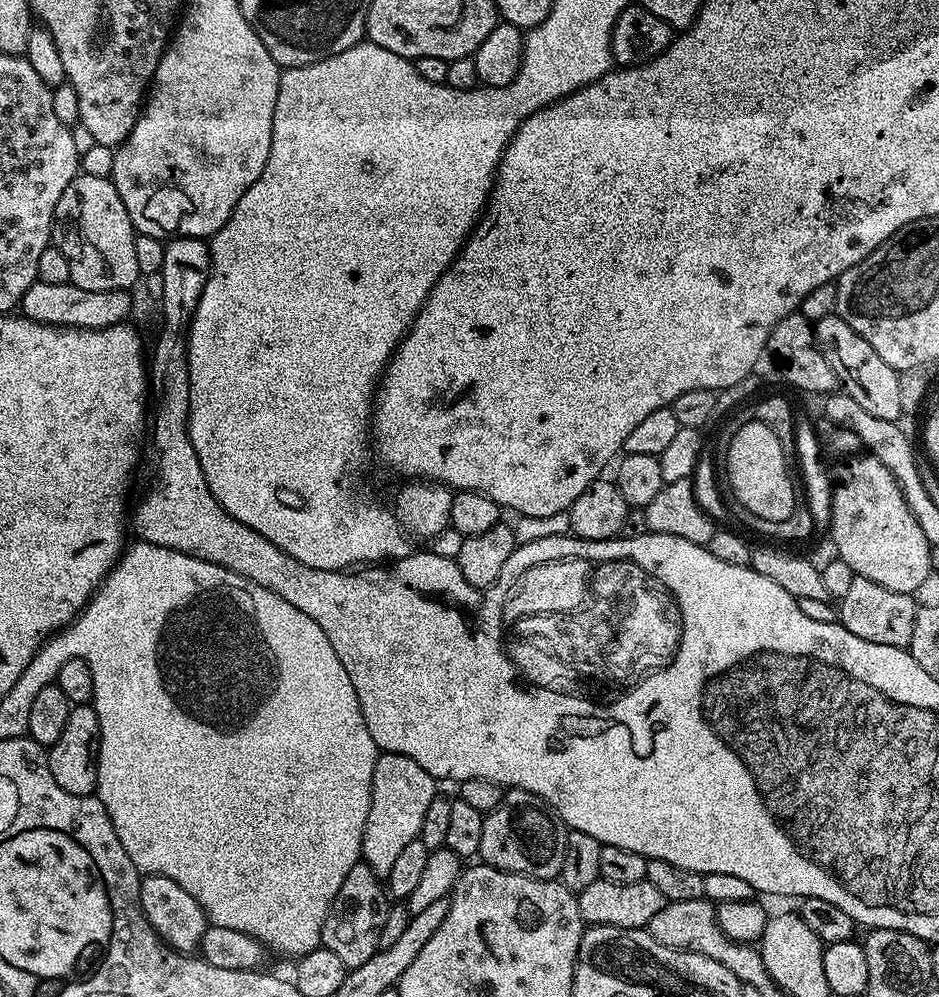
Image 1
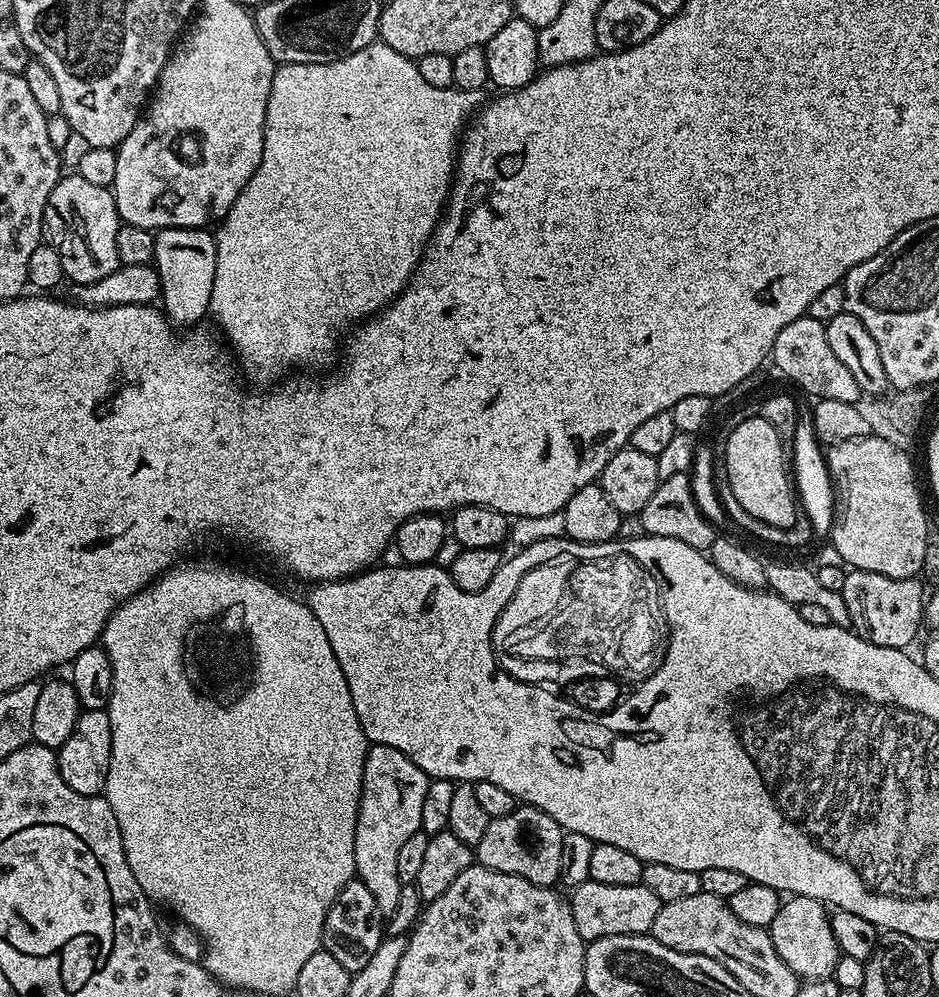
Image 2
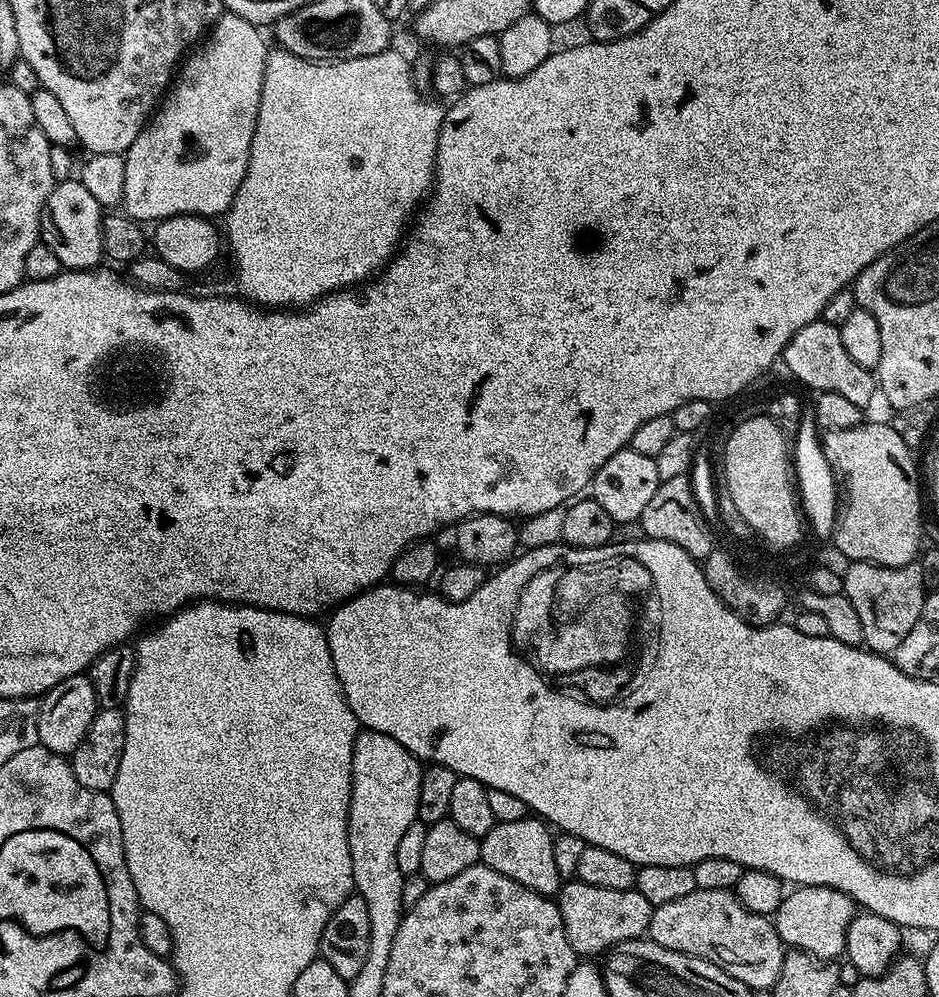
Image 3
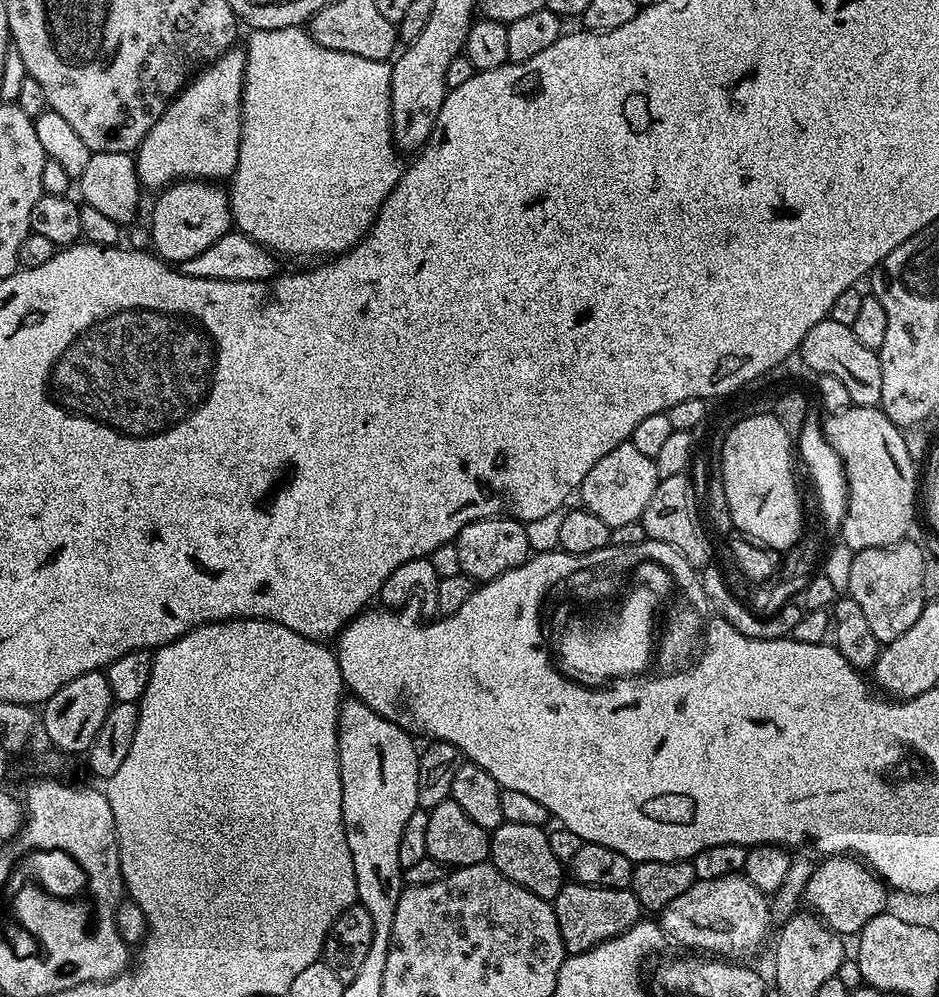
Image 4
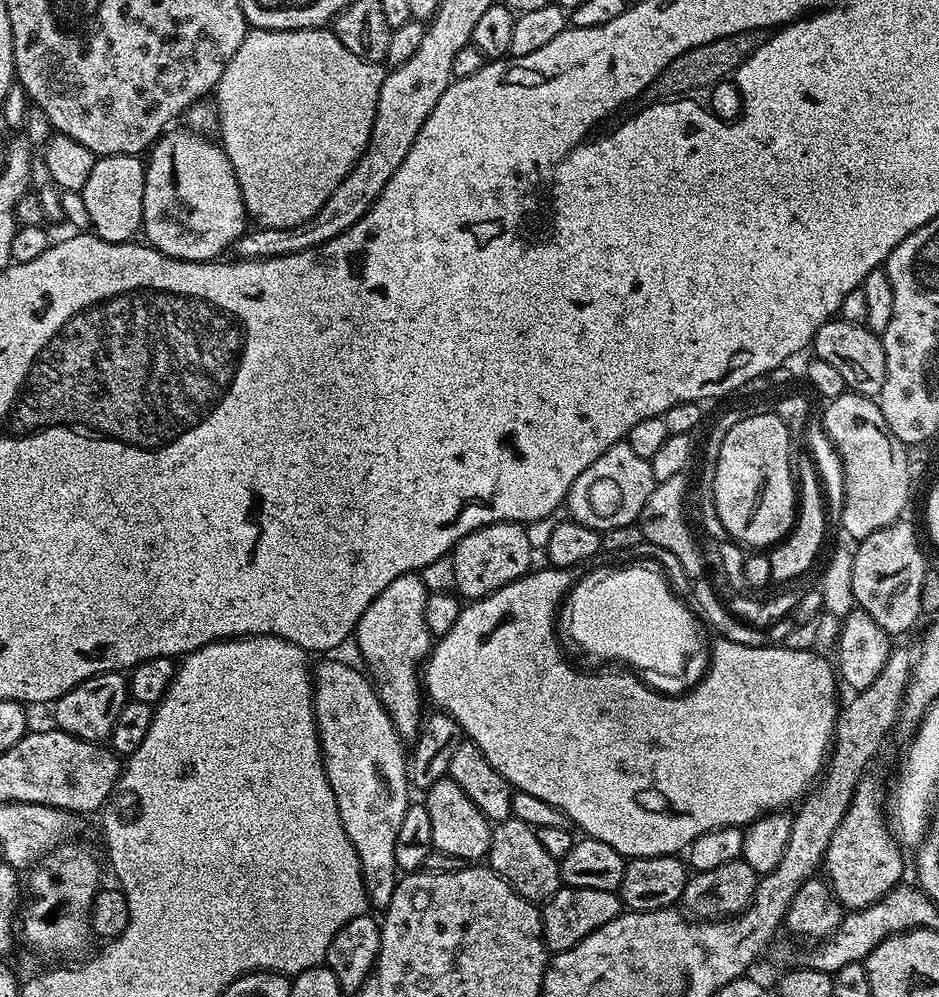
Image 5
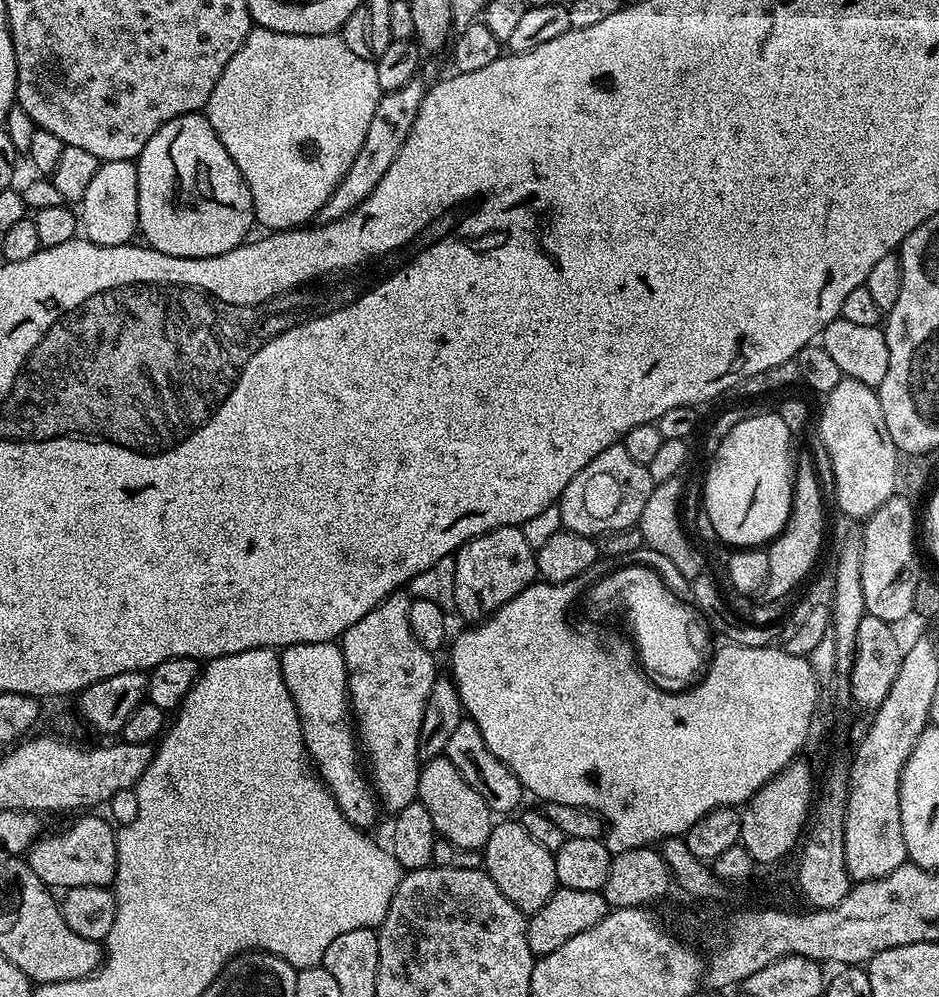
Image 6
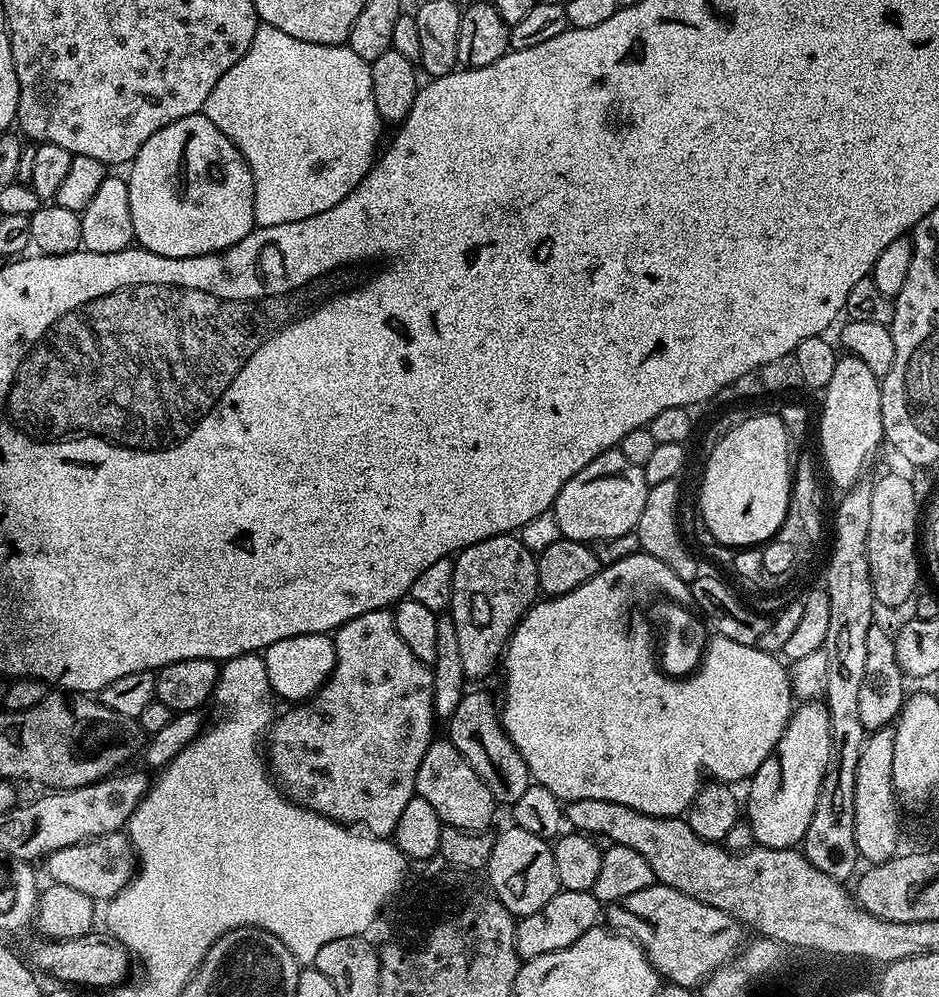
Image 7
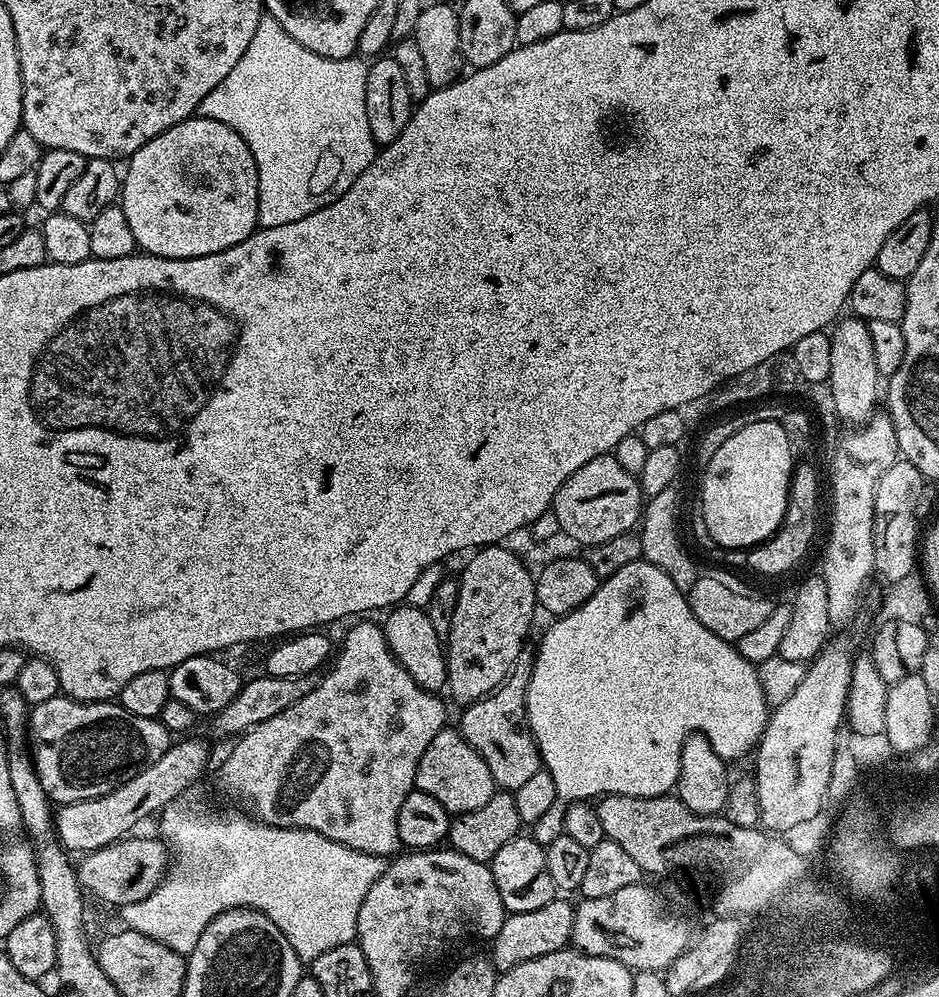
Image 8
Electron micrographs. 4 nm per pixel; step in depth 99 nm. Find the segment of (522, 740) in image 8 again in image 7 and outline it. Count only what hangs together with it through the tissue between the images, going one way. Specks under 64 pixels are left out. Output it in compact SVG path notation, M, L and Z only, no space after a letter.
M465 691L462 702L458 702L457 709L452 717L446 722L447 739L452 745L470 762L470 767L474 769L474 774L486 782L486 790L496 799L497 805L510 806L526 794L528 785L533 783L533 778L528 773L526 762L522 754L510 742L510 738L504 732L504 726L500 722L498 704L492 701L492 696L488 692Z

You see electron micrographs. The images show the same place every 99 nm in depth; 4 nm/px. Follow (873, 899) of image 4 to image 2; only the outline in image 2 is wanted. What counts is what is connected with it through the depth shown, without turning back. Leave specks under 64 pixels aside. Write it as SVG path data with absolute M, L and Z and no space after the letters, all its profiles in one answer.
M805 896L785 899L778 914L774 914L770 931L774 950L778 950L778 958L782 958L782 962L786 962L786 966L794 970L794 974L799 976L801 981L832 979L842 953L834 938L829 913L819 900Z

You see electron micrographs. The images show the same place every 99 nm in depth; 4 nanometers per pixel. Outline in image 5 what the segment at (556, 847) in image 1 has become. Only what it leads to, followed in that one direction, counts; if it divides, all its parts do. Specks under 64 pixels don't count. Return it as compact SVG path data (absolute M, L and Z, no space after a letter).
M515 818L499 821L493 827L487 863L522 898L533 902L547 902L560 887L560 861L551 856L538 842L536 829Z

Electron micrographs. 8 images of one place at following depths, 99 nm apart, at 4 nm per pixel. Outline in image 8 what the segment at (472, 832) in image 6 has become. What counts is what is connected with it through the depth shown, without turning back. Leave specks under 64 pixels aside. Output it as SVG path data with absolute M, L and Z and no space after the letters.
M445 726L441 732L434 734L434 742L426 746L418 762L414 788L415 791L438 798L438 802L442 802L442 806L450 814L478 810L478 806L486 806L486 802L490 802L490 798L498 790L490 774L490 766L486 766L478 750L474 750L474 746L466 742L464 735L452 726Z

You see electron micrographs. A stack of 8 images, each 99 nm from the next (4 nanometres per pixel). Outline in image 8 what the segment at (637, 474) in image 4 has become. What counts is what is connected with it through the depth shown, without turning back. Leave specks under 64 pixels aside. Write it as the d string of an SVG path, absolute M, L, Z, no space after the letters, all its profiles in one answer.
M615 455L599 456L566 478L552 499L551 511L558 514L561 533L583 546L606 542L606 538L618 538L618 534L633 531L641 519L640 481L618 466Z

